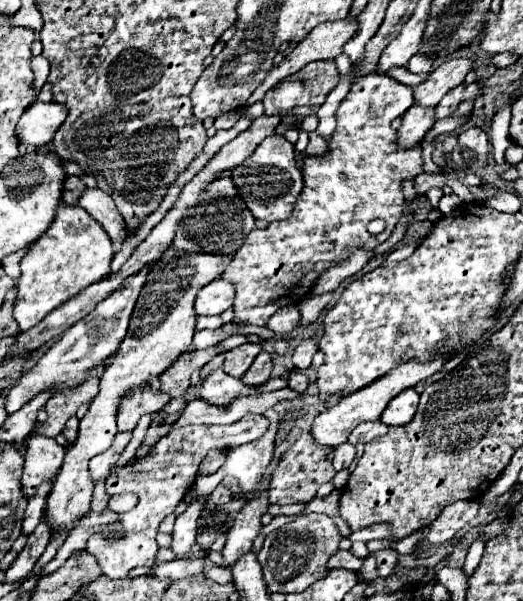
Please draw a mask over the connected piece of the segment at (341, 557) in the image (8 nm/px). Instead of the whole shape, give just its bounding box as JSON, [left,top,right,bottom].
[327,550,363,572]

